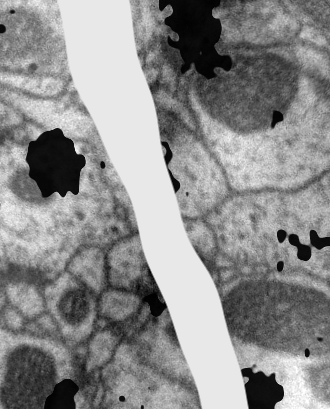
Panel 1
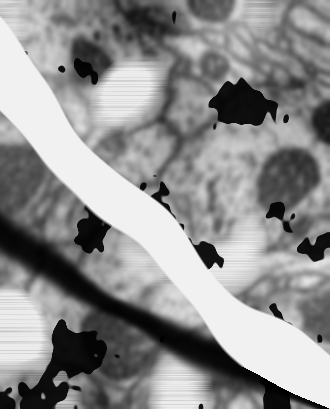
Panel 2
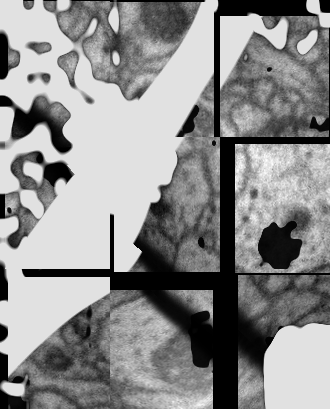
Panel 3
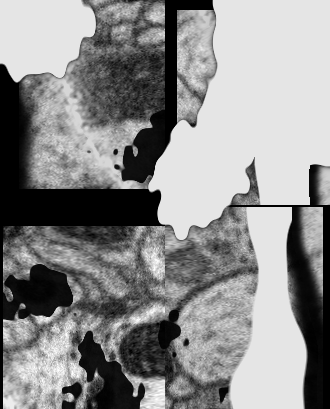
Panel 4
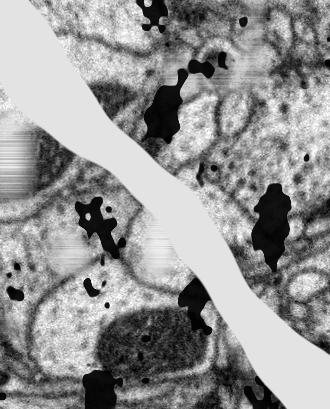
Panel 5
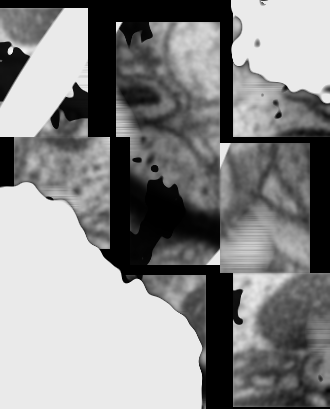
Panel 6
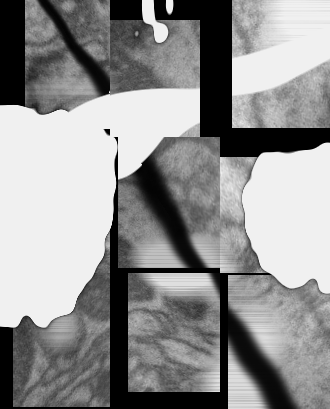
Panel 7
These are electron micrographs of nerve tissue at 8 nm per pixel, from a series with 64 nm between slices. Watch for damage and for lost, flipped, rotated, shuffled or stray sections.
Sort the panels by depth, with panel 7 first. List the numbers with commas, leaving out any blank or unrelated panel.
7, 5, 3, 1, 6, 2, 4

